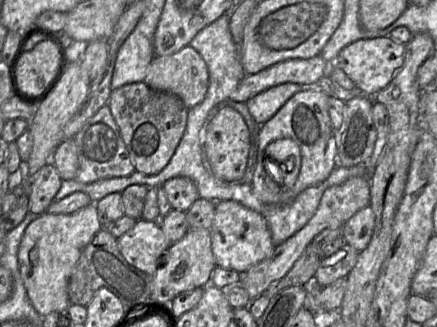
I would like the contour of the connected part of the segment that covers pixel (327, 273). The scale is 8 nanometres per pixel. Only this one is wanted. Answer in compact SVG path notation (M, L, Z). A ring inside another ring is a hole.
M344 245L330 257L322 257L313 281L321 287L327 287L338 279L346 278L355 266L359 252L349 245Z

